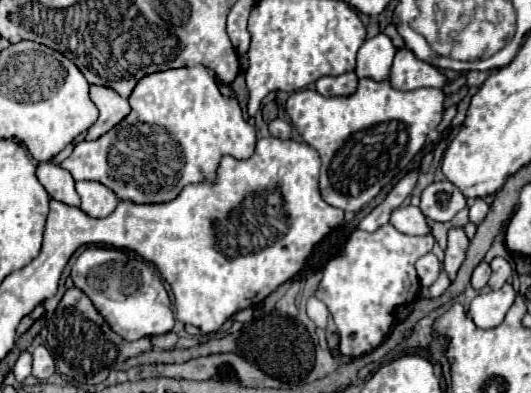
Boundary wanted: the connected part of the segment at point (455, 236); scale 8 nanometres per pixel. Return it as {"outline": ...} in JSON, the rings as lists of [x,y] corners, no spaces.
{"outline":[[[452,226],[448,232],[448,246],[446,246],[446,258],[444,258],[444,270],[448,272],[450,280],[454,280],[460,264],[464,262],[468,244],[470,240],[466,236],[466,230],[462,226]]]}

